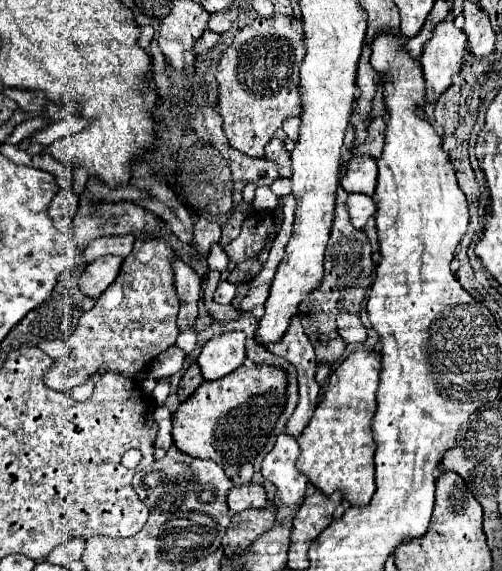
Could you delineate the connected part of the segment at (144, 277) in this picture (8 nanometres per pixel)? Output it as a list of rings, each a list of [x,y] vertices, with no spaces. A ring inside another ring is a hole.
[[[165,238],[135,240],[133,252],[123,260],[115,282],[97,298],[91,310],[81,314],[77,328],[69,336],[63,336],[71,346],[71,354],[53,360],[43,382],[51,390],[65,392],[85,384],[101,370],[113,370],[137,380],[151,360],[175,344],[179,334],[175,326],[179,298],[173,282],[173,260],[175,250]]]

